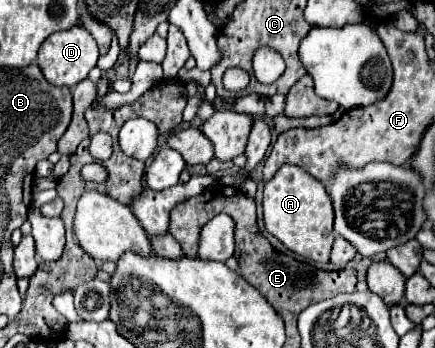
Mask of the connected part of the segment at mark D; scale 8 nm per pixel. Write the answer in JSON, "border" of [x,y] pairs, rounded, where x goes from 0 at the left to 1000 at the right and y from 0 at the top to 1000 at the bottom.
{"border":[[[172,69],[159,86],[122,92],[113,109],[103,109],[103,121],[90,138],[85,184],[113,236],[122,236],[126,247],[159,247],[163,253],[177,236],[200,224],[205,201],[223,184],[223,167],[228,167],[223,121],[214,121],[214,103],[191,75]]]}

